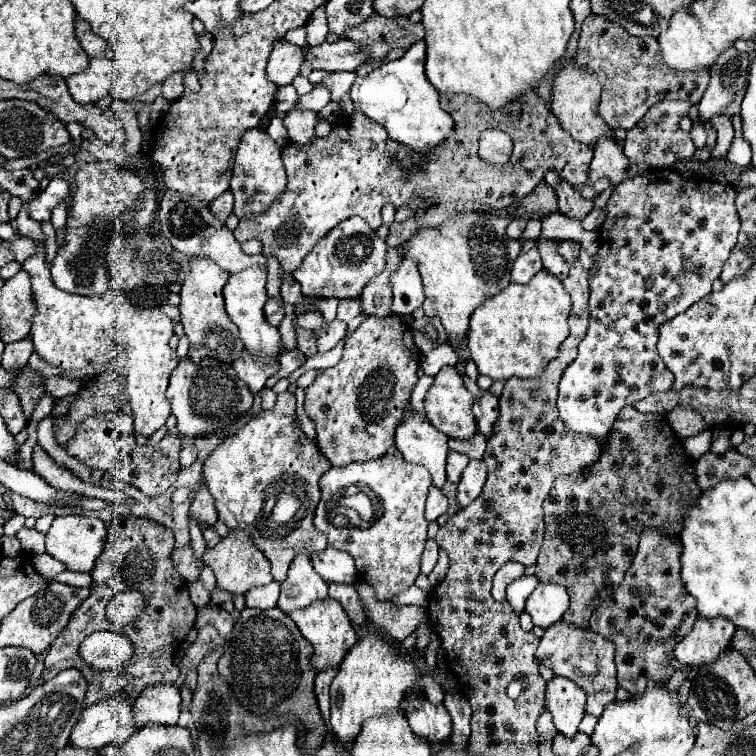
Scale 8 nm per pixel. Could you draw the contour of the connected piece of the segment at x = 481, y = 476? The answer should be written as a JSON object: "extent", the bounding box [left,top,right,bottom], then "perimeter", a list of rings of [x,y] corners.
{"extent":[458,461,486,507],"perimeter":[[[470,461],[468,467],[462,473],[462,479],[458,483],[458,503],[460,507],[466,507],[472,503],[480,493],[486,483],[486,463],[484,461]]]}

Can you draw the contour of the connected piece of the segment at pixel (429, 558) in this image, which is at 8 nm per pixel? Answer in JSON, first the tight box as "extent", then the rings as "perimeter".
{"extent":[420,539,438,575],"perimeter":[[[428,539],[426,541],[426,549],[422,553],[422,569],[420,569],[420,573],[428,575],[434,569],[436,561],[438,561],[438,543],[432,541],[432,539]]]}

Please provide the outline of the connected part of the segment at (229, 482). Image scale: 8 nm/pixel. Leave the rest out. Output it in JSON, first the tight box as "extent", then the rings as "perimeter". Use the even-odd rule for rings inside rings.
{"extent":[204,391,330,583],"perimeter":[[[288,391],[280,393],[274,409],[254,415],[246,427],[224,439],[204,463],[204,483],[216,501],[218,519],[230,531],[248,529],[256,547],[272,563],[272,577],[278,583],[286,579],[288,567],[296,555],[314,555],[328,545],[324,535],[314,531],[312,515],[320,499],[318,479],[330,467],[330,461],[318,451],[306,433],[296,427],[294,409],[296,397]],[[282,493],[298,497],[304,509],[302,527],[296,527],[290,537],[278,537],[276,527],[280,529],[280,525],[272,521],[272,509]]]}

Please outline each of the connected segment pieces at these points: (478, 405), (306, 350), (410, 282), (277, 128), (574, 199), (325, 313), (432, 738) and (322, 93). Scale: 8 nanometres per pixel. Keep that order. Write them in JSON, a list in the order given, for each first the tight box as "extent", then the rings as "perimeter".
[{"extent":[472,391,500,437],"perimeter":[[[486,391],[480,399],[474,401],[472,409],[474,409],[478,433],[482,433],[484,437],[490,437],[492,429],[494,429],[494,423],[500,415],[498,413],[498,397],[494,397],[490,391]]]},{"extent":[296,327,316,357],"perimeter":[[[296,327],[296,333],[298,333],[298,349],[306,355],[306,357],[312,357],[316,355],[316,339],[308,333],[308,331],[302,331]]]},{"extent":[390,257,424,315],"perimeter":[[[402,257],[398,269],[390,277],[392,287],[392,313],[410,315],[414,309],[424,303],[422,277],[418,273],[416,261],[410,257]]]},{"extent":[268,117,288,147],"perimeter":[[[278,117],[272,119],[272,123],[270,123],[270,127],[268,127],[268,135],[270,135],[280,147],[284,147],[284,145],[288,143],[288,131],[286,131],[286,127],[284,127],[284,121],[278,119]]]},{"extent":[555,181,594,221],"perimeter":[[[560,181],[560,185],[556,187],[555,192],[558,199],[559,212],[564,213],[566,217],[582,221],[592,211],[594,199],[584,199],[580,195],[580,191],[566,183],[566,181]]]},{"extent":[314,298,340,323],"perimeter":[[[318,298],[315,300],[314,305],[317,306],[318,311],[324,317],[325,323],[329,323],[336,318],[340,301],[338,298]]]},{"extent":[406,701,452,745],"perimeter":[[[428,701],[422,703],[422,707],[406,713],[406,719],[410,723],[410,729],[416,737],[422,737],[430,741],[432,745],[448,741],[452,733],[452,721],[444,705],[436,707]]]},{"extent":[294,85,330,113],"perimeter":[[[316,85],[310,93],[298,97],[294,107],[300,109],[300,111],[314,111],[314,113],[318,113],[328,103],[330,103],[330,91],[324,85]]]}]

